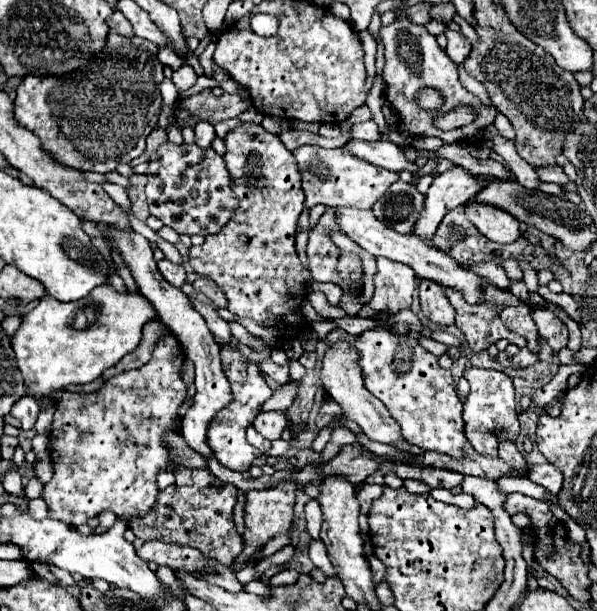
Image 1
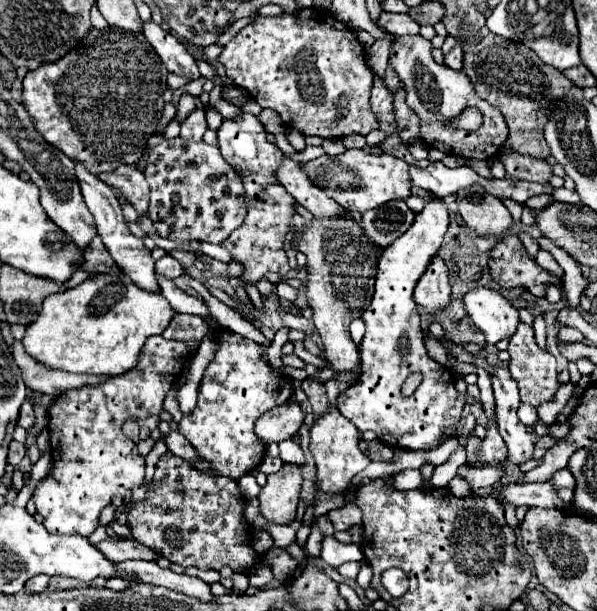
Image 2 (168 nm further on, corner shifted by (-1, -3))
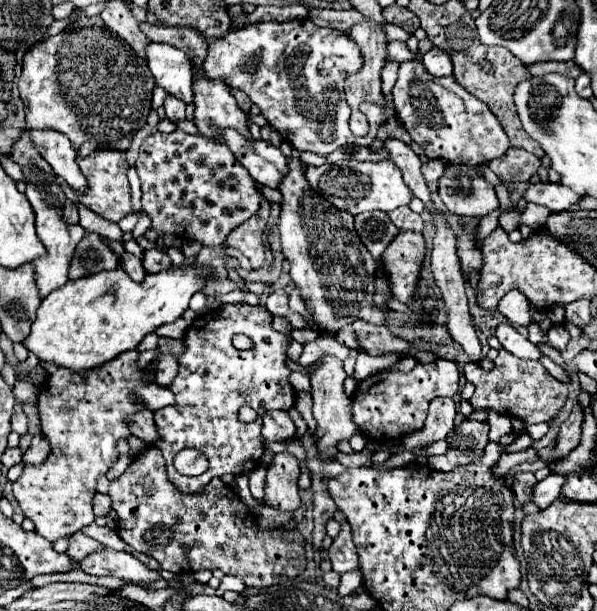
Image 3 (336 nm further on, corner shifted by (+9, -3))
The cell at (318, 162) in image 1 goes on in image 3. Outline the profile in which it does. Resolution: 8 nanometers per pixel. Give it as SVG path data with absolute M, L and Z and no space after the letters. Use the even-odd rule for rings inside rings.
M349 161L343 165L323 163L319 167L305 165L305 177L321 197L325 197L337 209L343 209L351 215L359 215L363 211L393 211L401 205L409 205L411 189L405 185L401 177L401 169L393 165L393 161Z

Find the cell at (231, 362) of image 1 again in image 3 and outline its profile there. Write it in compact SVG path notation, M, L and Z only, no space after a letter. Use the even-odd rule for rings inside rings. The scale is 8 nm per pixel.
M237 303L207 311L191 323L185 335L187 351L179 359L179 375L169 385L175 393L175 403L155 411L155 425L161 435L157 447L163 451L171 483L183 493L201 491L213 477L223 477L225 473L239 475L259 467L265 453L261 415L269 409L287 411L295 403L295 391L289 385L289 367L285 365L289 337L275 333L271 321L273 315L269 311ZM235 333L253 339L253 349L235 349L231 343ZM243 405L257 411L255 421L239 421L237 413ZM185 447L197 449L207 457L209 469L203 475L185 477L173 467L173 457Z

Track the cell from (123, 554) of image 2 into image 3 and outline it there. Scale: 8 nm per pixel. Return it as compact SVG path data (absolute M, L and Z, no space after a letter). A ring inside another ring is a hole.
M77 531L75 535L71 535L71 545L67 549L67 555L75 561L83 561L89 553L95 553L97 549L103 549L103 547L105 547L103 543L99 543L95 539L83 535L81 531Z

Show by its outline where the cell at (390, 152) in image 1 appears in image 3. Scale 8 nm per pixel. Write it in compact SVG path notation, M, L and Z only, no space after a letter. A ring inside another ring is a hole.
M529 183L523 199L529 203L537 203L547 207L549 211L563 211L563 209L579 209L577 201L579 195L571 189L563 187L561 183Z

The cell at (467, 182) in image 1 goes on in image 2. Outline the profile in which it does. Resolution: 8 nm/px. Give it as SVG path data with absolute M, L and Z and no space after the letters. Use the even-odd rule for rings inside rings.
M433 199L431 203L425 205L425 209L419 215L415 215L415 221L409 227L409 231L405 235L401 235L395 243L391 243L391 247L387 247L381 253L379 273L377 273L377 281L375 281L375 295L373 295L369 309L361 315L365 327L367 327L363 343L361 343L363 375L359 377L359 381L355 381L355 385L351 385L337 398L338 409L345 418L355 424L361 432L369 430L374 431L378 437L385 435L385 443L391 447L423 449L423 451L435 449L439 445L439 439L445 429L449 429L449 431L457 429L461 411L465 405L465 395L457 393L451 371L427 355L425 343L423 343L423 333L419 327L419 311L413 301L413 289L415 289L419 277L423 275L423 269L427 269L427 261L431 261L431 257L435 257L437 249L441 247L447 225L449 225L449 213L447 213L445 203L441 199ZM415 371L419 371L423 375L423 381L413 391L413 395L405 397L401 393L401 385L407 379L407 375L411 375Z

